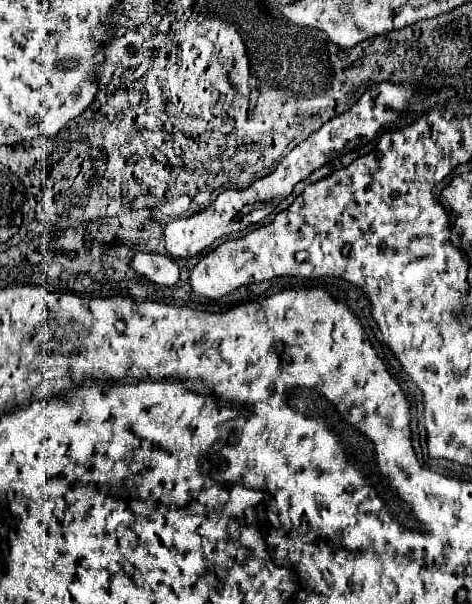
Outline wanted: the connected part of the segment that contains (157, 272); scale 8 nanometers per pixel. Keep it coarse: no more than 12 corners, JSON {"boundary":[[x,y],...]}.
{"boundary":[[135,253],[131,267],[157,285],[175,285],[169,255]]}

